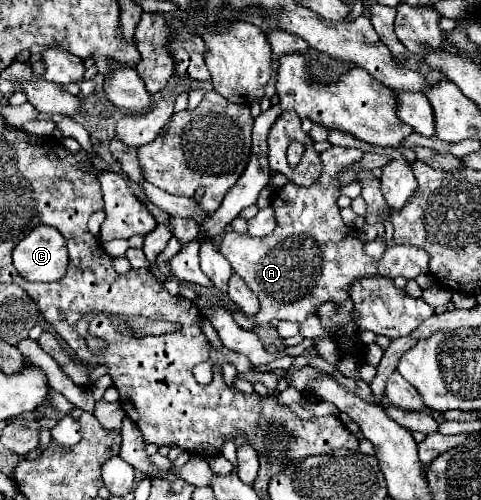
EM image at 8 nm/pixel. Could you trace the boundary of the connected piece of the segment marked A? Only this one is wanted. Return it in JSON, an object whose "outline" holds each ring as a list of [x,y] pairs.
{"outline":[[[329,147],[327,151],[321,153],[321,165],[323,165],[323,173],[321,177],[311,185],[311,187],[301,187],[295,185],[293,181],[287,181],[287,185],[279,187],[273,193],[273,209],[275,209],[275,221],[277,227],[271,235],[265,237],[249,237],[247,233],[235,233],[235,231],[227,231],[219,243],[219,251],[221,255],[231,263],[231,269],[235,275],[239,275],[247,287],[259,295],[261,301],[261,311],[259,311],[259,319],[283,319],[283,321],[297,321],[303,323],[307,317],[317,315],[317,307],[321,303],[333,303],[337,307],[337,315],[333,315],[333,319],[337,319],[337,323],[351,323],[355,321],[353,315],[353,299],[349,295],[349,287],[361,279],[361,277],[405,277],[415,279],[421,273],[429,273],[429,255],[425,255],[425,251],[411,247],[411,245],[393,245],[385,249],[383,259],[373,261],[365,255],[363,251],[363,241],[357,239],[357,233],[347,227],[341,221],[339,215],[339,207],[337,207],[337,189],[341,187],[335,177],[337,173],[355,163],[357,159],[361,159],[361,151],[359,149],[347,149],[347,147]]]}

